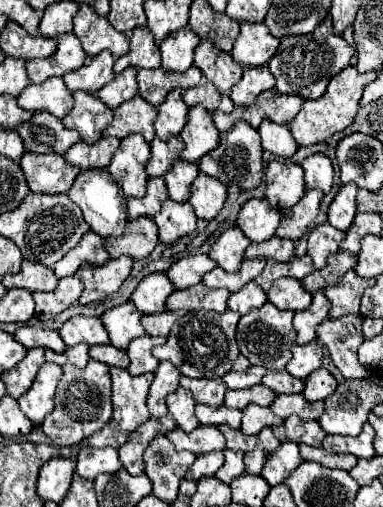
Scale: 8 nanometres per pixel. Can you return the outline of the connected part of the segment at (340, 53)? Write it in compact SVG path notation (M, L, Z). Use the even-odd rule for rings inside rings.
M326 17L312 35L294 35L280 39L280 47L276 49L276 55L268 61L268 67L270 73L274 73L276 77L276 89L280 93L296 93L304 99L318 99L324 95L330 79L350 65L352 55L354 49L342 37L332 33L330 17Z

